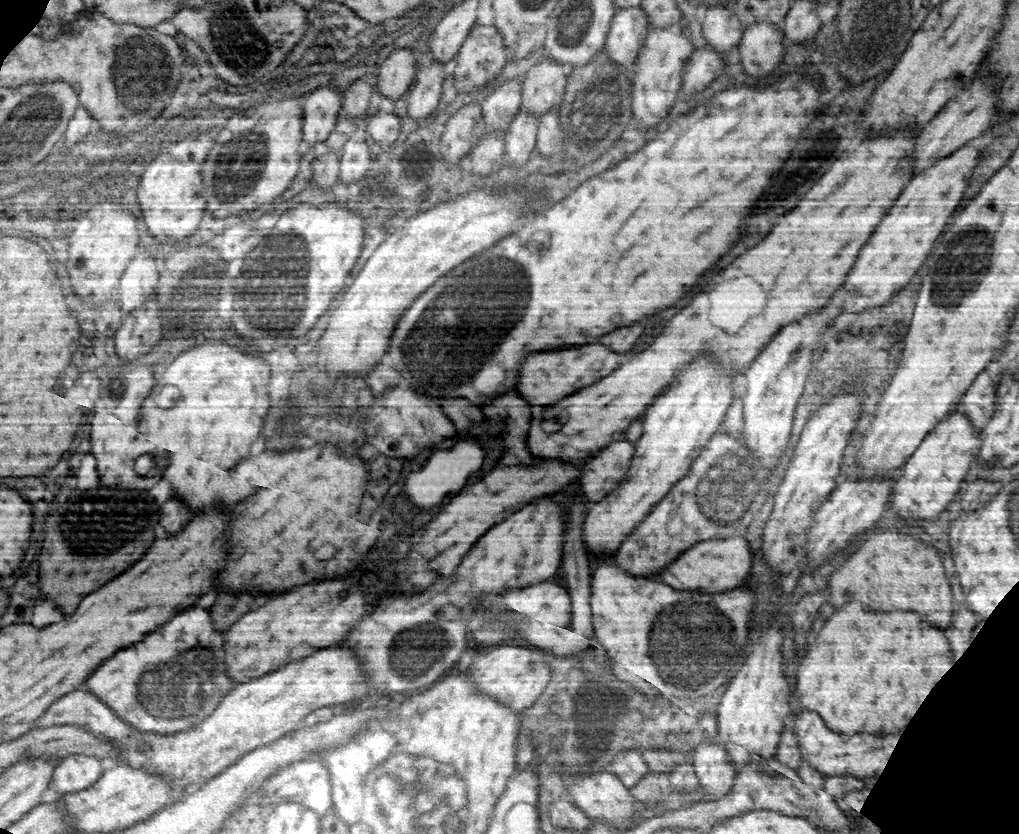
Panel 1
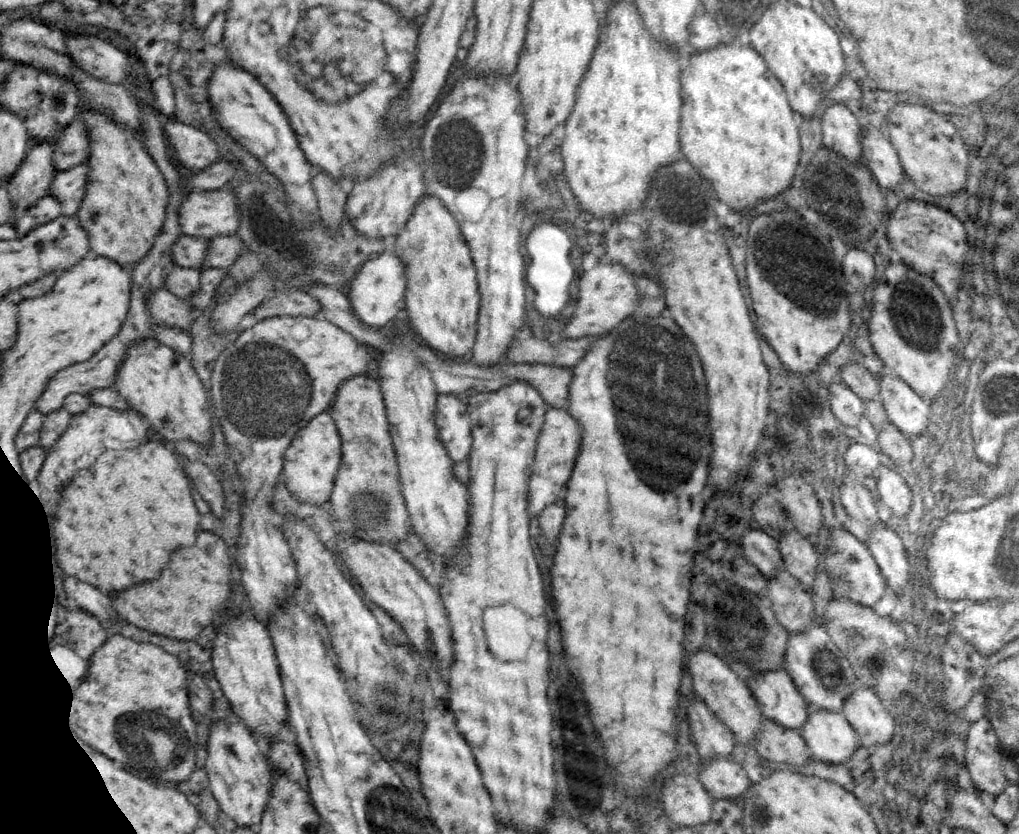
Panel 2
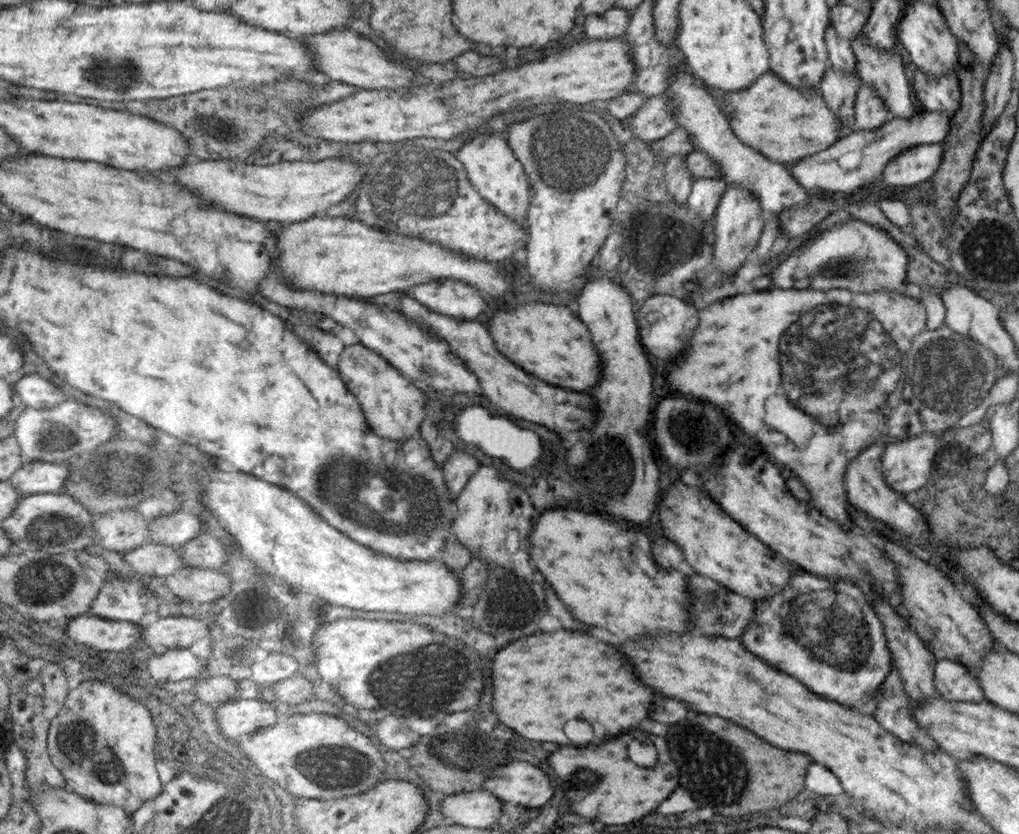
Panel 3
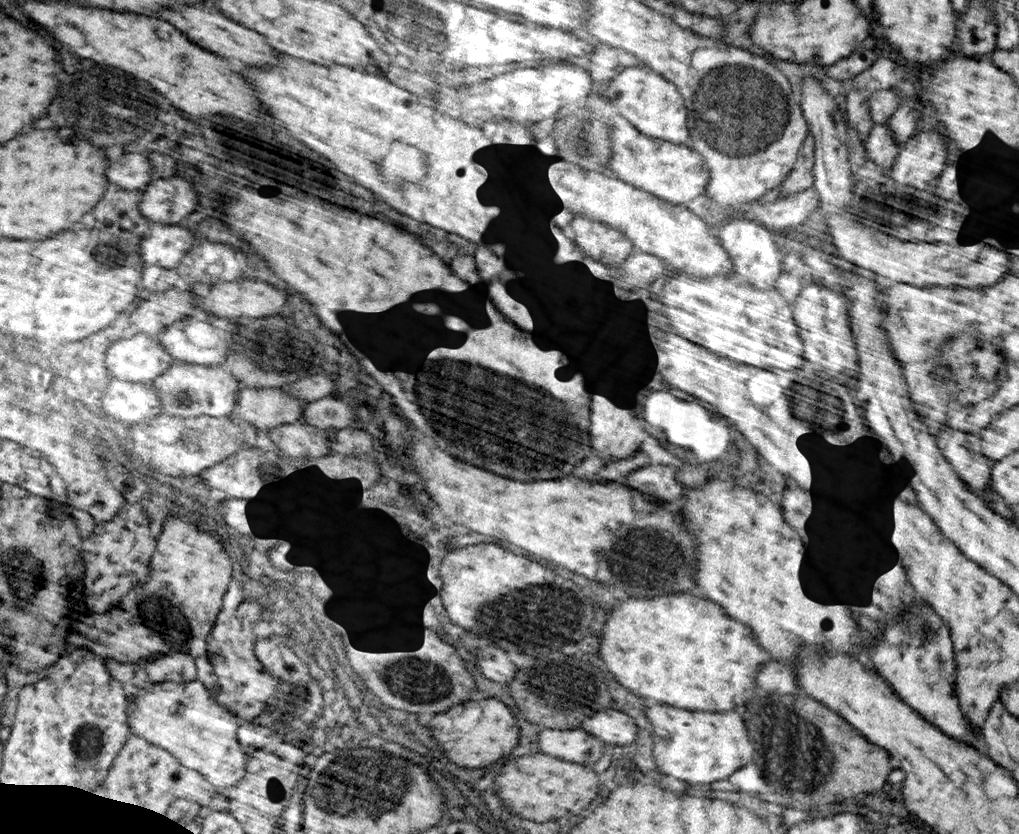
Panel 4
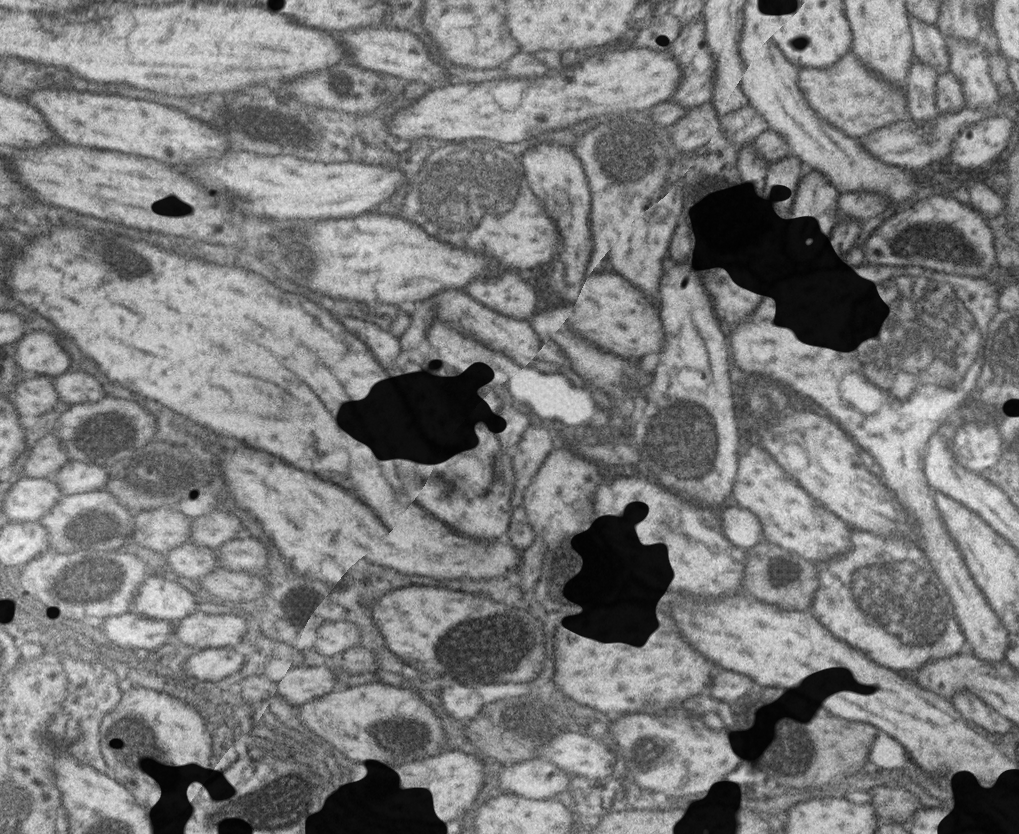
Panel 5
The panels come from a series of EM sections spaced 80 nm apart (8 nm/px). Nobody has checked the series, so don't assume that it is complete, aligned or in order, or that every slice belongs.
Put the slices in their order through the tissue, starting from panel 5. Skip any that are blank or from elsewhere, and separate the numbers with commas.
5, 3, 1, 2, 4

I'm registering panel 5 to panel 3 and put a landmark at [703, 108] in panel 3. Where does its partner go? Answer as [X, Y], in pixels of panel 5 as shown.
[783, 81]

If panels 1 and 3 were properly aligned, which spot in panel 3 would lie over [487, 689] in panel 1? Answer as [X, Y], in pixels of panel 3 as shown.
[699, 350]

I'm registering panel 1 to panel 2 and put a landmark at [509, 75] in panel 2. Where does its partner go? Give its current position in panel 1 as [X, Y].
[324, 657]

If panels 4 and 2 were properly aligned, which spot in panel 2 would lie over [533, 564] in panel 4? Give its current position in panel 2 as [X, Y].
[752, 286]

